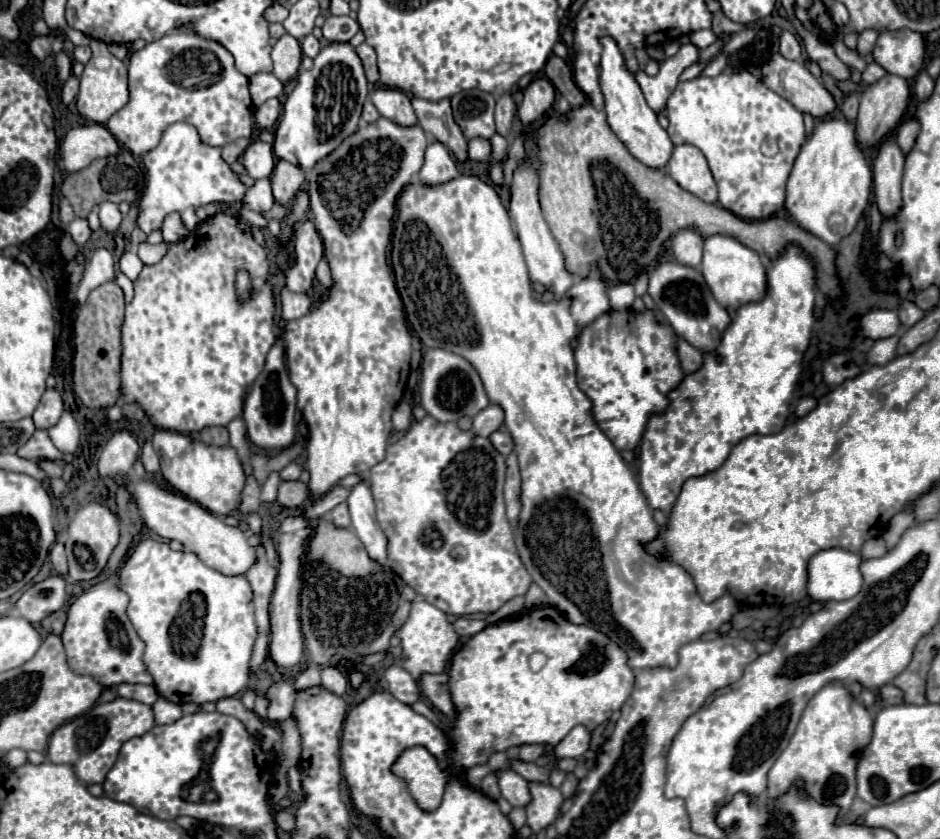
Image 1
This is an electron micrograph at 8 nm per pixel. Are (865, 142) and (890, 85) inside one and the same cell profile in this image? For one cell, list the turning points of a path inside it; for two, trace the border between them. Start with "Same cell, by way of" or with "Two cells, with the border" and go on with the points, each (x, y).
Same cell, by way of (879, 112)

